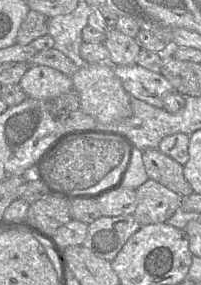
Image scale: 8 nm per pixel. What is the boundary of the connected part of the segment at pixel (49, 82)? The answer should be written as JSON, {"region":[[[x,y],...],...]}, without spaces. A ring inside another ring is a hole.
{"region":[[[45,65],[29,66],[19,85],[27,97],[50,101],[73,88],[72,76]]]}

